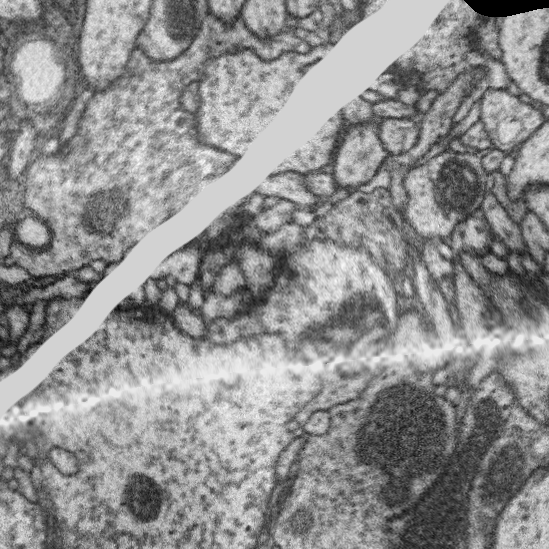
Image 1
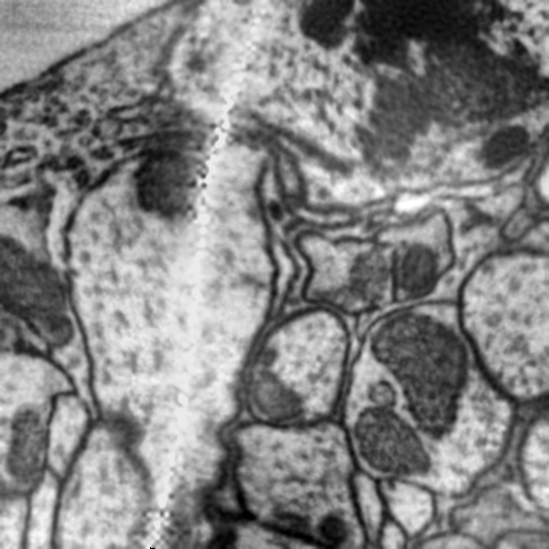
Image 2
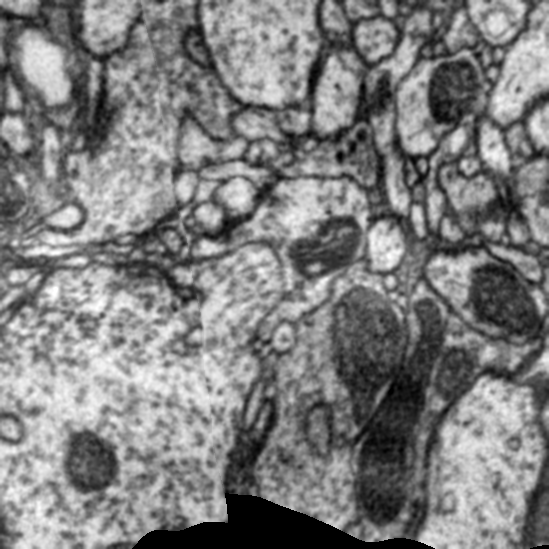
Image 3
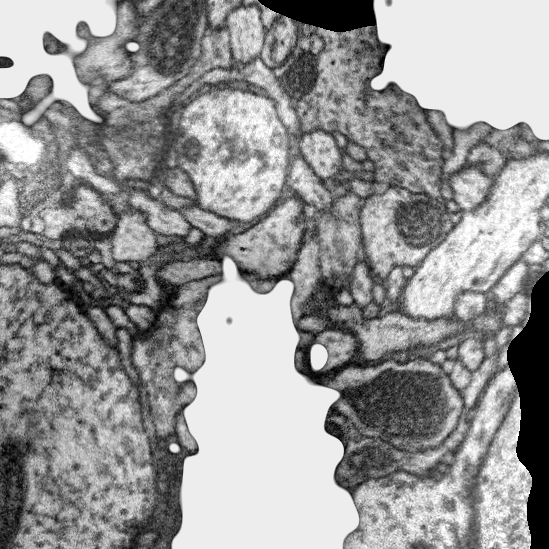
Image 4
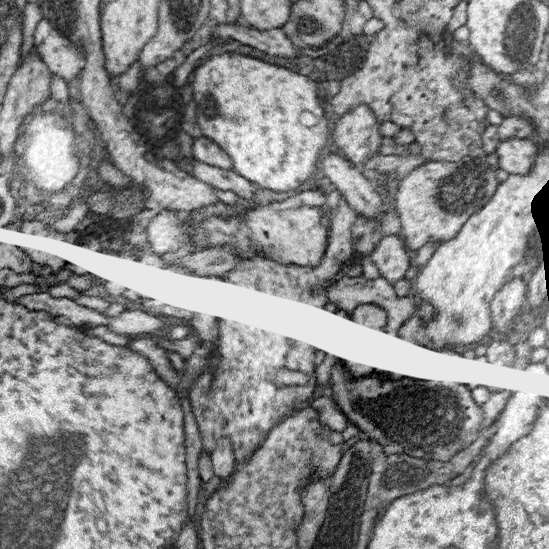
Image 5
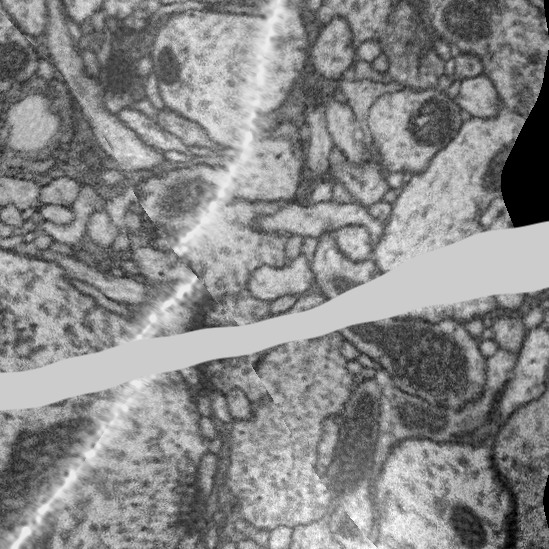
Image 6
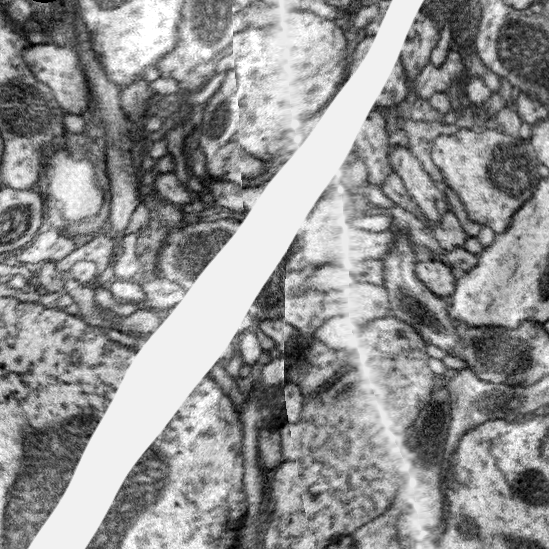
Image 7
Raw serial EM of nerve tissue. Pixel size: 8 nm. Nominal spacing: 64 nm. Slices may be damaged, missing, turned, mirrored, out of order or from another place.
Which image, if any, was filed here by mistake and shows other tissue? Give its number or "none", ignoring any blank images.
2

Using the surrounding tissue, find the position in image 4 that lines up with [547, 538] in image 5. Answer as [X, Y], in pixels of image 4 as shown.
[523, 542]

